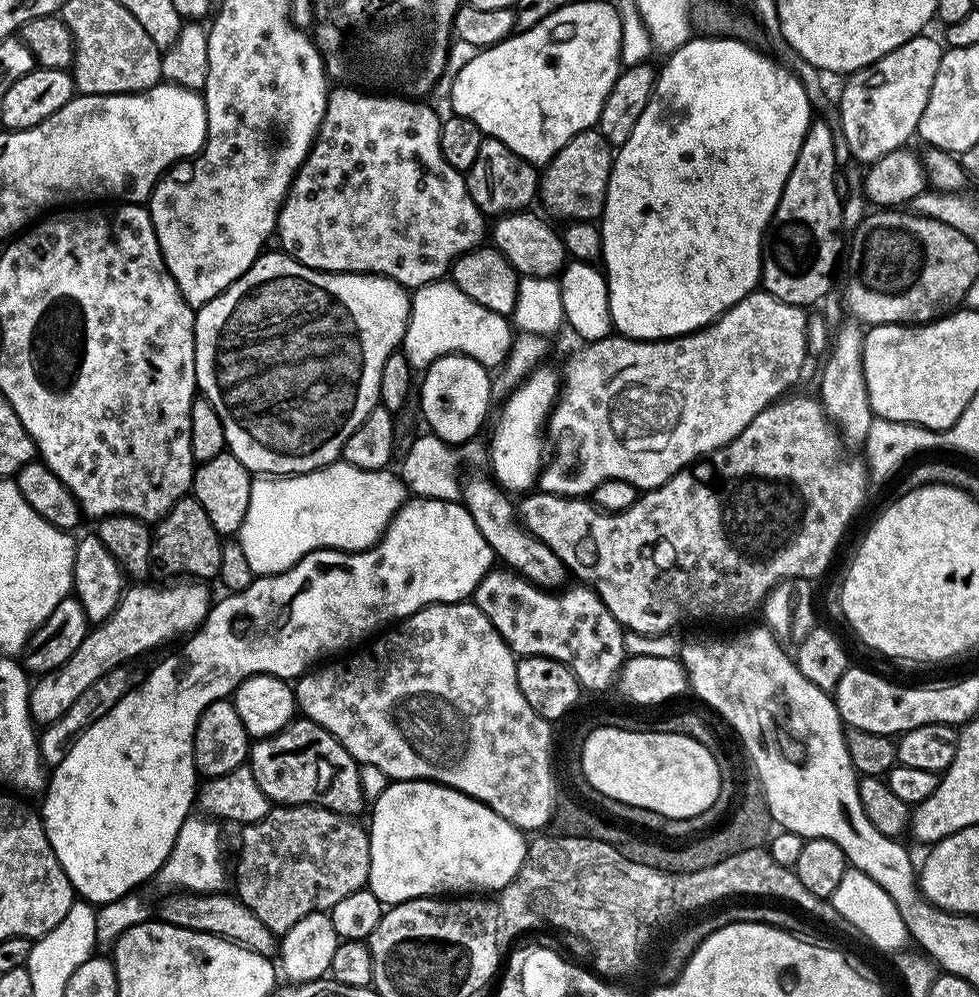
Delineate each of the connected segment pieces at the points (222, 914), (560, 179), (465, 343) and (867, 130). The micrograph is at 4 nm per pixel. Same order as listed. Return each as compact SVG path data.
M221 891L207 894L169 895L172 897L161 906L159 919L165 924L173 924L179 928L221 936L223 940L240 944L246 950L271 957L278 948L277 933L262 926L262 921L254 918L254 914L250 914L250 910L246 910L246 906L241 900L237 900L235 895L224 895Z
M587 128L582 134L566 142L566 146L558 150L556 157L542 168L538 200L539 203L544 203L543 211L561 216L564 222L595 221L604 210L613 159L613 145L608 144L596 128Z
M448 278L415 289L410 299L412 309L408 315L402 351L413 369L426 370L443 356L469 356L490 370L503 365L514 339L509 317L486 310L486 306L474 302L474 298L462 294L462 290L458 290L458 286Z
M921 34L914 37L913 40L907 40L902 46L898 46L894 50L890 50L890 54L886 54L882 58L878 58L878 62L874 62L865 68L859 68L858 71L851 73L847 77L848 80L844 84L844 89L840 92L840 128L838 124L838 132L842 137L842 144L848 147L848 152L856 160L861 160L864 166L874 163L878 158L882 158L886 154L890 154L894 150L905 147L909 142L908 139L913 139L916 136L916 127L922 118L922 110L926 110L926 102L930 98L930 86L934 86L934 74L938 74L938 62L942 55L942 44L939 39L931 40L928 34Z

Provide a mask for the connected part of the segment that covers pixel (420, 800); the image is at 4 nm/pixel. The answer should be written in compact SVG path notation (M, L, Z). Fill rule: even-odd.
M394 780L371 805L370 874L366 885L385 906L423 896L448 898L453 894L496 894L518 874L528 853L525 833L481 800L470 798L432 780Z

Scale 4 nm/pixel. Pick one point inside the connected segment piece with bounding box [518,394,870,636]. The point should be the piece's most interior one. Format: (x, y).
(709, 544)

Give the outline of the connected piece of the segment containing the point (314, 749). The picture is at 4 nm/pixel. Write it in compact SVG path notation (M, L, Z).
M297 718L273 736L256 740L251 745L247 767L252 769L262 794L273 805L317 804L343 816L359 817L366 808L360 765L334 737L313 720Z

